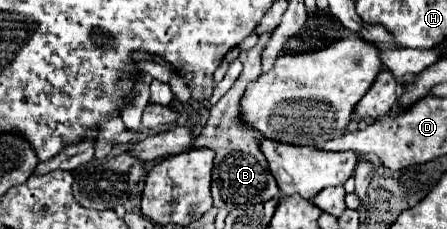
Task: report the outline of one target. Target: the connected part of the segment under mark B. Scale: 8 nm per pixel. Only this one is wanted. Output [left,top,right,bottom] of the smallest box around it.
[195,35,279,207]

